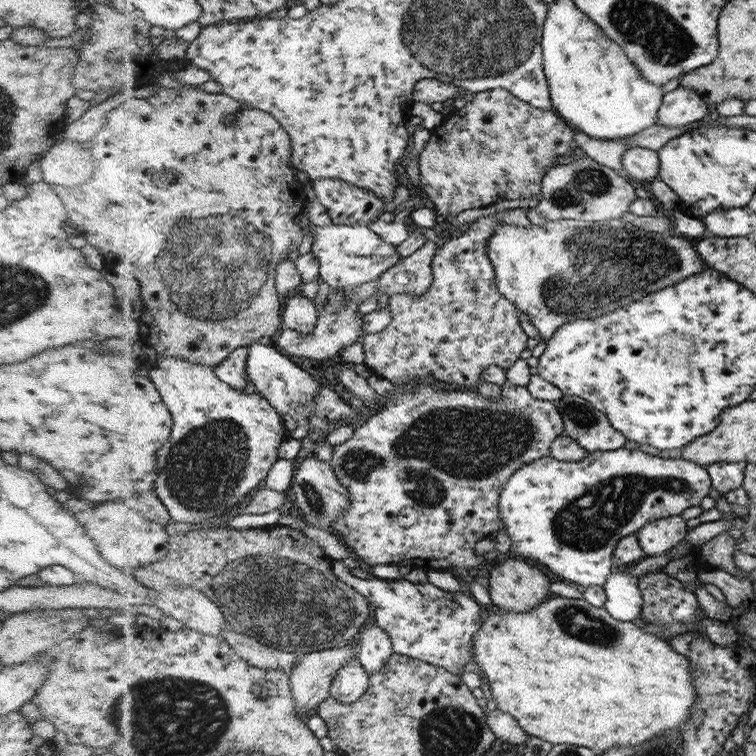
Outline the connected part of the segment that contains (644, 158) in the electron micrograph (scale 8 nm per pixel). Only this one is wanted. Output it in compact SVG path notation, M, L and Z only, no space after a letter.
M640 146L629 148L622 157L622 169L626 174L636 180L651 181L660 175L661 161L659 151L642 148Z

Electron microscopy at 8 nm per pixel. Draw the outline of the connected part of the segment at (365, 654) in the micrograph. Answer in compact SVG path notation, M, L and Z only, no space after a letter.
M368 624L358 638L359 661L372 675L387 665L393 653L390 637L375 624Z

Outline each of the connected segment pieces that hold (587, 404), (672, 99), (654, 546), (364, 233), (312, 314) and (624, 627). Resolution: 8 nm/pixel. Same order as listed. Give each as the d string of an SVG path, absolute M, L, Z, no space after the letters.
M564 395L555 403L564 416L564 434L573 438L584 450L590 453L618 450L626 444L628 438L618 432L609 417L590 401Z
M678 87L664 94L657 123L678 128L708 116L708 104L693 88Z
M678 515L654 520L636 534L647 557L666 553L680 544L689 531L687 520Z
M306 212L297 217L297 224L310 227L316 233L314 255L320 261L321 278L333 290L351 289L381 279L384 272L402 260L394 245L384 242L366 225L349 226L334 223L329 226L316 226L310 218L310 213Z
M302 292L294 293L286 300L284 328L299 330L301 334L313 334L317 330L321 314L314 300L306 298Z
M551 595L547 600L545 600L545 602L539 604L536 608L533 608L533 610L524 612L524 614L522 614L522 612L508 612L501 608L488 608L488 618L486 618L485 622L481 622L481 629L477 632L475 638L473 638L471 651L473 652L473 662L478 664L478 666L480 666L486 673L486 678L488 678L487 682L490 683L489 685L492 697L493 700L496 701L498 710L500 710L500 712L506 712L506 714L510 714L510 716L514 717L530 738L540 738L543 741L549 742L553 746L556 744L582 745L586 748L598 749L599 751L610 750L610 746L612 746L612 748L622 748L622 746L640 746L640 744L644 744L644 742L648 742L648 740L652 740L652 738L656 738L656 736L662 736L662 732L676 730L676 726L680 728L686 720L690 719L690 713L692 713L692 709L694 709L694 705L696 705L696 699L698 699L698 693L695 689L695 684L693 683L693 676L691 675L691 660L687 656L675 651L673 646L665 638L656 637L656 635L652 636L652 634L648 634L648 630L644 632L642 628L634 626L633 621L620 622L617 618L610 616L610 613L604 607L596 607L584 598L576 599Z

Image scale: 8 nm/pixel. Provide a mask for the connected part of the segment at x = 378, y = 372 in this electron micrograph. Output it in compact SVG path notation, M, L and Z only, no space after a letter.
M524 208L498 210L494 216L478 218L476 222L472 222L464 236L446 241L444 248L438 248L431 263L433 282L428 292L422 296L390 295L387 304L393 318L390 324L382 332L370 333L363 337L363 348L367 355L364 364L370 369L371 374L385 378L396 386L410 384L412 380L428 382L428 376L431 375L435 382L473 389L490 366L496 365L508 370L512 364L517 363L522 352L527 350L528 338L520 328L517 306L500 292L496 270L486 256L486 247L498 225L530 227L530 224Z

